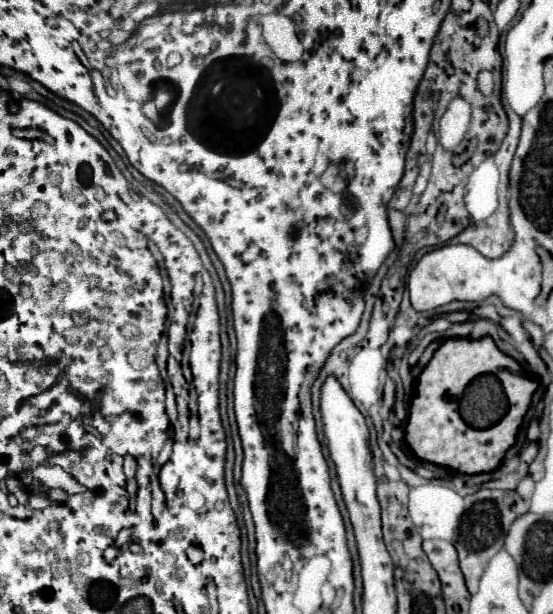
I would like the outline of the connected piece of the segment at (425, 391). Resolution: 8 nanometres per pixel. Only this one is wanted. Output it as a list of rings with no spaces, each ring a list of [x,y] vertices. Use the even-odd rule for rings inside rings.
[[[491,337],[445,339],[419,375],[417,395],[409,409],[405,441],[421,461],[449,467],[467,475],[493,471],[501,463],[505,451],[515,443],[535,389],[537,381],[523,375],[521,365],[513,357],[501,353]],[[483,373],[493,373],[499,377],[507,395],[507,413],[499,423],[487,425],[487,429],[475,429],[475,425],[467,425],[467,417],[463,417],[463,413],[459,415],[459,399],[463,401],[461,395],[463,389],[467,389],[467,383],[471,379],[475,381],[475,377]]]

